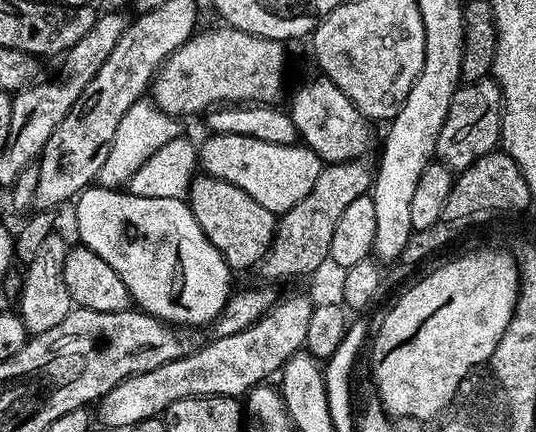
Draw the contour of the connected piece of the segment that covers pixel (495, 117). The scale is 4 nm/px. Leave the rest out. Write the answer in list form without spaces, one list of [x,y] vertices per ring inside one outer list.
[[[489,76],[477,82],[463,83],[460,89],[454,92],[454,100],[450,100],[450,112],[446,112],[446,124],[442,124],[442,132],[438,136],[436,158],[439,165],[459,172],[470,168],[474,160],[493,153],[501,145],[501,113],[500,85],[495,78]]]

